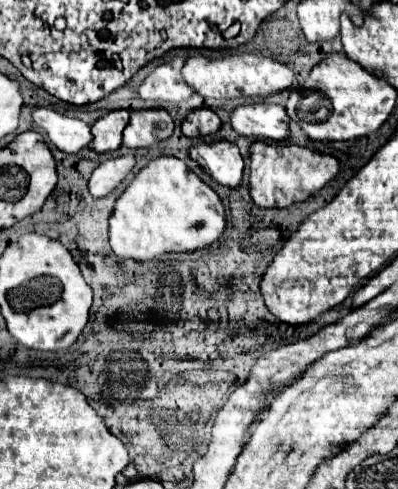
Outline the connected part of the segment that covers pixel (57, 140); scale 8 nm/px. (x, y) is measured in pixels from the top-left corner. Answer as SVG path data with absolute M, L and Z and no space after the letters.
M45 107L33 109L33 121L47 131L49 139L63 153L79 153L93 139L91 129L85 121L61 115L61 113L45 109Z

